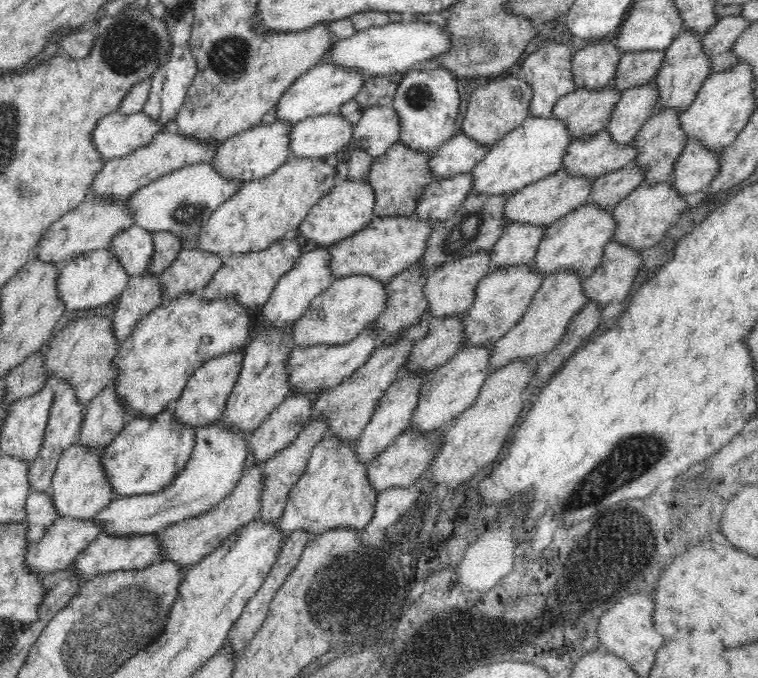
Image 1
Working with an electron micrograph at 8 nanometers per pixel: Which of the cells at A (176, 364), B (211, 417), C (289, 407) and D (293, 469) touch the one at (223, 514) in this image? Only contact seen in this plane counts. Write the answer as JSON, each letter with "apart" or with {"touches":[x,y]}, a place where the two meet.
{"A":"apart","B":"apart","C":{"touches":[254,465]},"D":{"touches":[261,490]}}

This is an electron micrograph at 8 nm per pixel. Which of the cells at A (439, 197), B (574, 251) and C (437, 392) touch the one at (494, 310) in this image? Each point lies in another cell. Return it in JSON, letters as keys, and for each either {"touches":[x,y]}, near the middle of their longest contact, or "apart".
{"A":"apart","B":{"touches":[536,269]},"C":{"touches":[476,345]}}

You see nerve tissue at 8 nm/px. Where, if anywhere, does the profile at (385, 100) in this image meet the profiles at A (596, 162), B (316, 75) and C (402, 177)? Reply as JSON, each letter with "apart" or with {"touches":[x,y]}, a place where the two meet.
{"A":"apart","B":{"touches":[360,88]},"C":"apart"}

